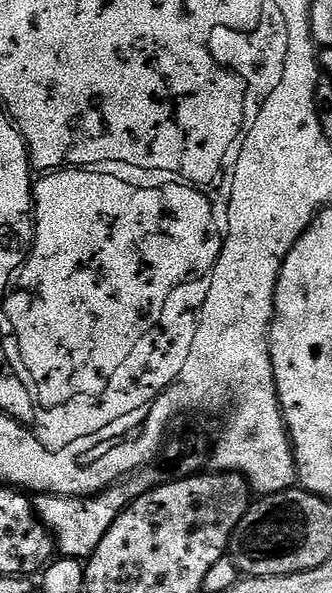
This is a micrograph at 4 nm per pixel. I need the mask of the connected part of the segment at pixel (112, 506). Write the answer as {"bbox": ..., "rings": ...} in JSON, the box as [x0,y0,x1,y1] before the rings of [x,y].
{"bbox":[32,468,163,560],"rings":[[[142,468],[132,476],[108,486],[100,494],[90,494],[87,498],[72,498],[62,494],[39,494],[32,499],[33,510],[38,520],[46,526],[53,538],[56,553],[62,558],[87,560],[99,548],[107,528],[119,520],[119,516],[139,496],[160,486],[163,475],[154,468]]]}

